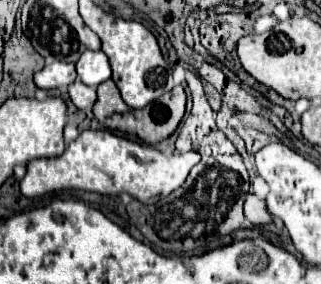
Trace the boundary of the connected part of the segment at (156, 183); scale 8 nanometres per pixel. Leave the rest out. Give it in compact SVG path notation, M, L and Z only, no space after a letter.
M84 130L66 146L62 156L32 160L28 164L26 176L20 182L20 190L26 198L44 196L56 190L88 190L106 196L126 192L144 204L152 204L180 188L192 166L198 162L198 152L166 156L156 148L142 148L138 142L114 136L110 130Z

